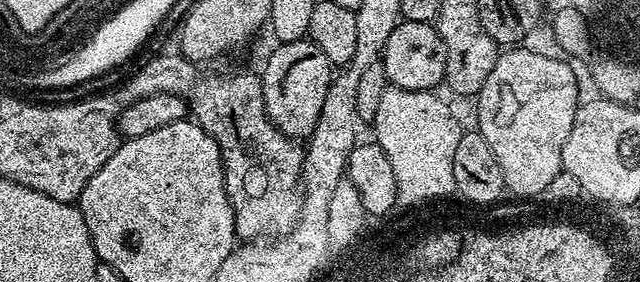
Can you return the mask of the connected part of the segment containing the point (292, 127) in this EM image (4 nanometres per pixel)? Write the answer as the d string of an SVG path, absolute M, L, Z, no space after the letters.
M307 38L293 40L292 43L278 43L275 48L261 69L265 112L273 125L287 138L306 140L311 137L317 124L317 116L321 116L325 92L329 92L333 77L331 61L316 42Z

